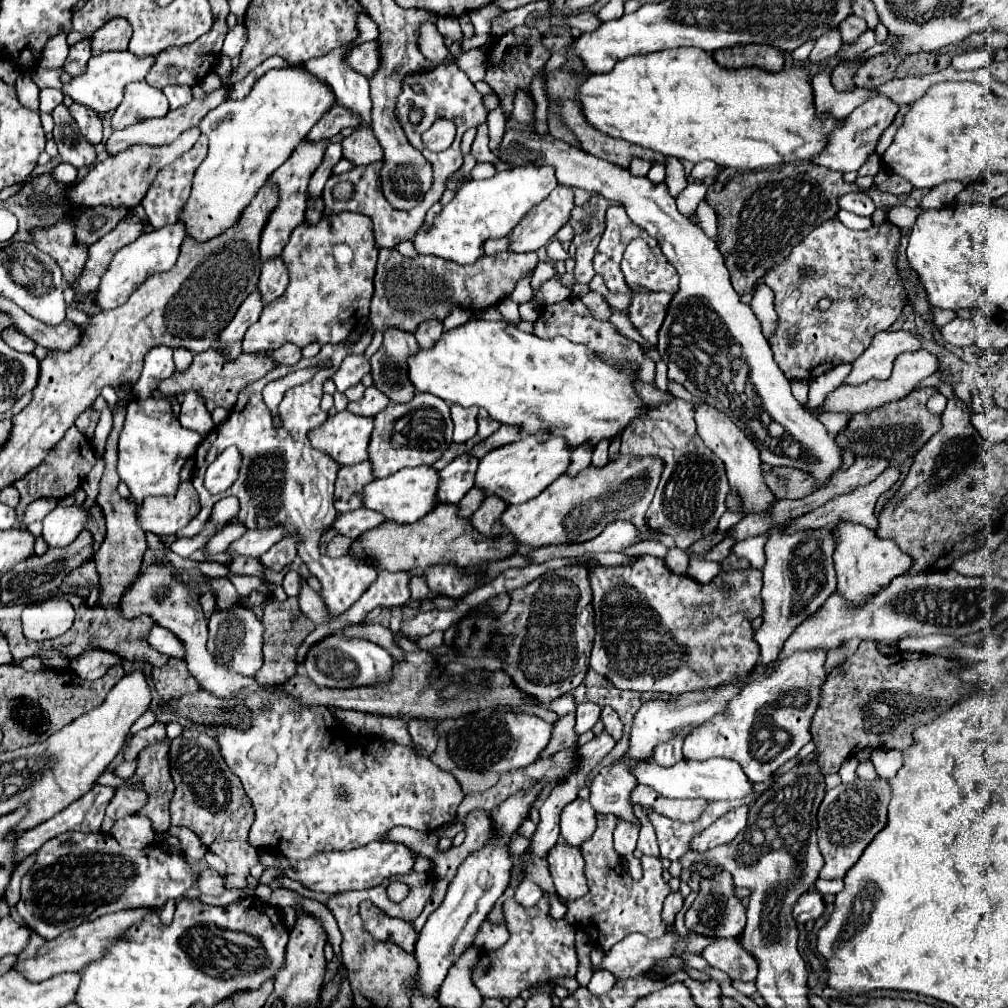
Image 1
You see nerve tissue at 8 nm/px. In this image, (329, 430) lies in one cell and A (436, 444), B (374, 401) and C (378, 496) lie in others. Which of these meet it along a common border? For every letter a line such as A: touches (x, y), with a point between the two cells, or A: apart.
A: touches (371, 437)
B: touches (359, 414)
C: apart

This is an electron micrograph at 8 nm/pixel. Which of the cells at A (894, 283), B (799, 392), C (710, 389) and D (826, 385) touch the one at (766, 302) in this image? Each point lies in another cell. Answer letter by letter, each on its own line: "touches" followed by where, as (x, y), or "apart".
A: touches (774, 306)
B: apart
C: touches (758, 321)
D: apart

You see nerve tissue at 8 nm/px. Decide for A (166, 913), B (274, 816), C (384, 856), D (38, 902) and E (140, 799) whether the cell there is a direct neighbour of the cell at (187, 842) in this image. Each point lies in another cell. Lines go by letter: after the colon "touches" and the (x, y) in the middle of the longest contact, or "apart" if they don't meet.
A: apart
B: apart
C: apart
D: touches (183, 853)
E: apart

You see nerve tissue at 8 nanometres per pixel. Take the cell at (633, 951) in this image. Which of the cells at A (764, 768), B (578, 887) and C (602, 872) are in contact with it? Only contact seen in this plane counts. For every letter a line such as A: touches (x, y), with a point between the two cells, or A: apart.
A: apart
B: apart
C: touches (638, 933)

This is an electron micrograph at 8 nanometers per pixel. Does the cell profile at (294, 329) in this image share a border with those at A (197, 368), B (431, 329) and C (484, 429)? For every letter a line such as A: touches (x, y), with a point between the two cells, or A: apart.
A: touches (254, 352)
B: apart
C: apart

